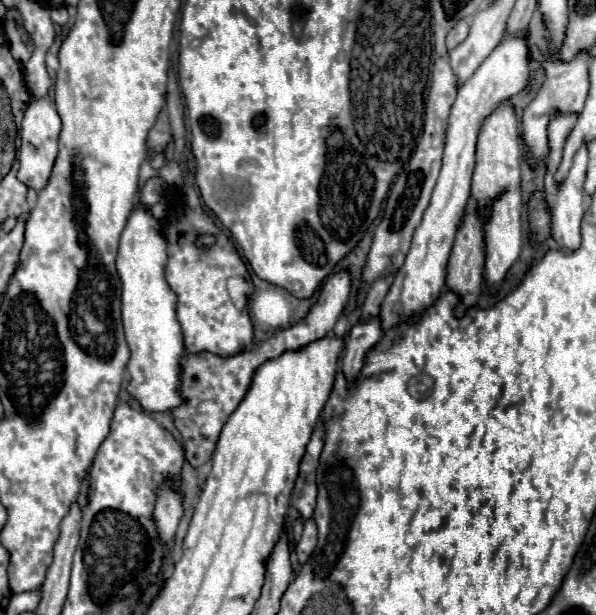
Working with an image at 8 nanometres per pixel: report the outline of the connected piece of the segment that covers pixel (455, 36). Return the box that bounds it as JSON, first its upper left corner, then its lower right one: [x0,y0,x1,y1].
[446,20,468,48]

